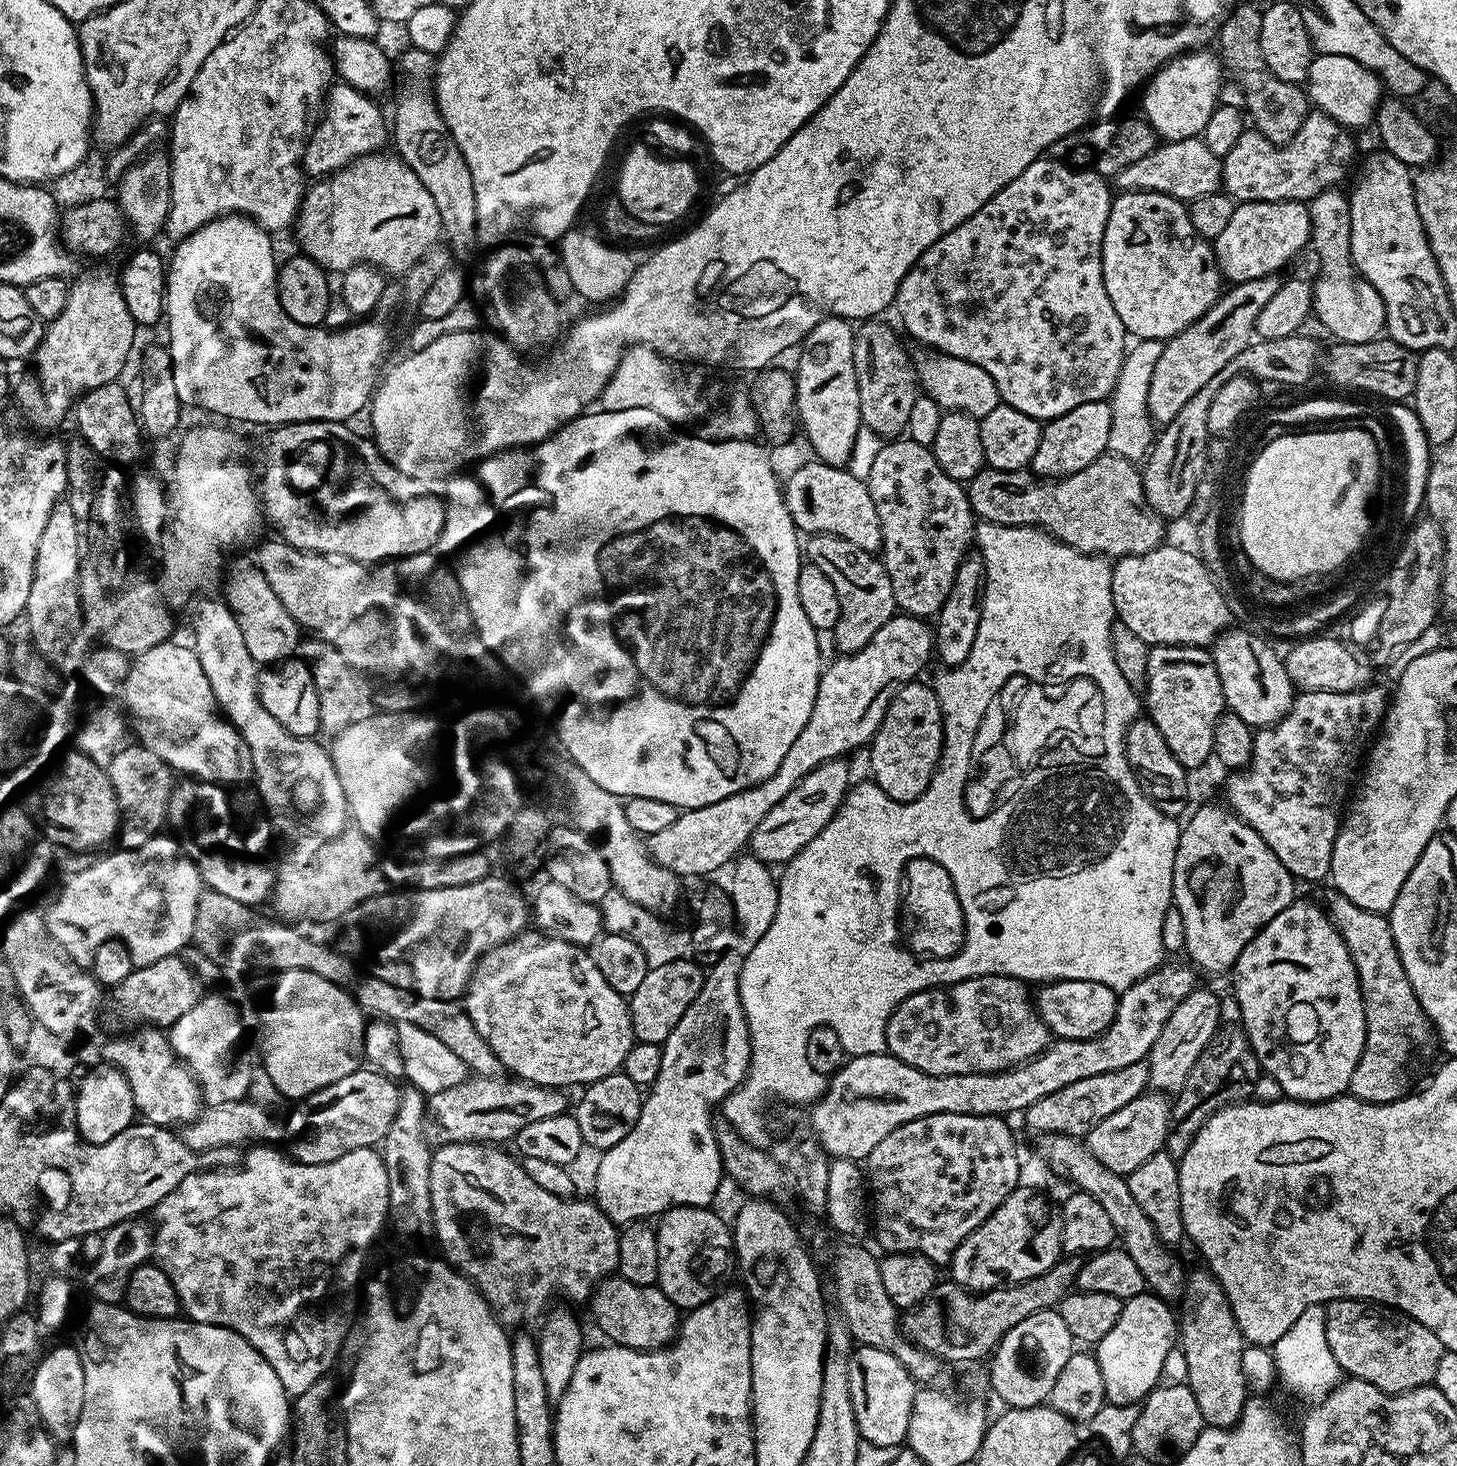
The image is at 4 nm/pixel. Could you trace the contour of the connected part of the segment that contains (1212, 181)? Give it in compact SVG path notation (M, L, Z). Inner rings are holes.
M1200 136L1157 143L1146 158L1133 162L1114 178L1120 192L1157 192L1175 200L1191 202L1202 198L1202 194L1221 191L1222 160L1214 155L1210 146Z

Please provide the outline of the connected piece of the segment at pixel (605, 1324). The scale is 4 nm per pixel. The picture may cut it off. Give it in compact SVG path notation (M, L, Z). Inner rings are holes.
M613 1274L596 1285L591 1304L597 1326L608 1335L611 1343L636 1348L639 1352L652 1352L655 1348L668 1347L678 1335L678 1309L659 1286L626 1282L626 1278Z

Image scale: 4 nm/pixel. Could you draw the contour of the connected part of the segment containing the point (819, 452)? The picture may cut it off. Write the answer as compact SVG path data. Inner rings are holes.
M827 316L799 345L800 357L796 360L794 375L796 380L795 415L799 423L804 423L804 432L808 435L808 444L816 451L815 459L821 464L842 468L852 459L854 442L858 438L862 421L858 402L858 374L854 374L854 338L853 325L840 316Z

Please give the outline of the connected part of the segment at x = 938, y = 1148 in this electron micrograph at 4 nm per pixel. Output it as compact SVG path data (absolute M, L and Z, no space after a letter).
M930 1114L898 1126L874 1146L866 1161L866 1188L870 1193L870 1224L876 1227L881 1253L916 1252L934 1265L951 1265L954 1250L1021 1183L1020 1152L1008 1122L999 1116Z

